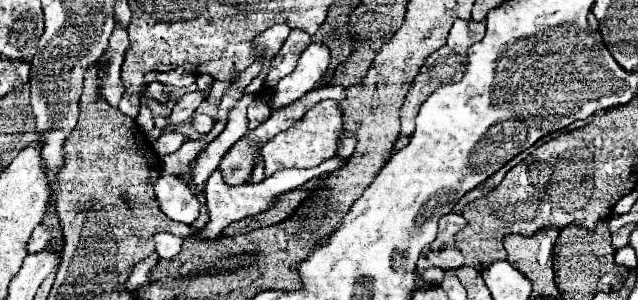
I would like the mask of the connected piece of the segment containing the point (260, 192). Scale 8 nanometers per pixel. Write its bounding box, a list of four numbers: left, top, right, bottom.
[201,138,353,240]

